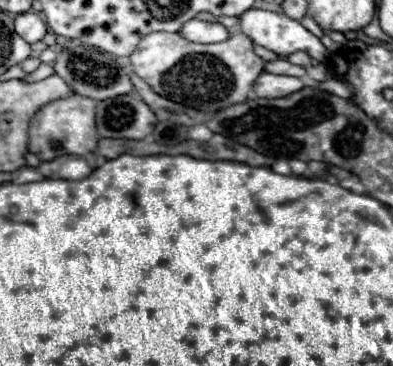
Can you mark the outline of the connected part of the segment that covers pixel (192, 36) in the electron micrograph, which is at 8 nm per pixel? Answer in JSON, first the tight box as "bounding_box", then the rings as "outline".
{"bounding_box":[179,19,231,43],"outline":[[[199,19],[187,21],[179,33],[185,35],[185,39],[195,41],[195,43],[219,43],[231,37],[231,31],[223,27],[221,23],[217,21],[209,23],[209,21],[199,21]]]}

